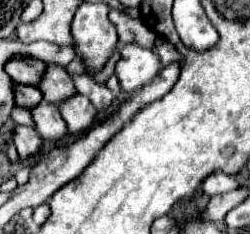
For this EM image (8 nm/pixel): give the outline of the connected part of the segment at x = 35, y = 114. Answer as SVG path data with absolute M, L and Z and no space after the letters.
M42 100L38 106L34 106L34 110L30 110L30 114L36 124L38 134L44 140L60 140L60 138L64 138L64 134L68 134L66 122L62 120L62 116L54 104Z

